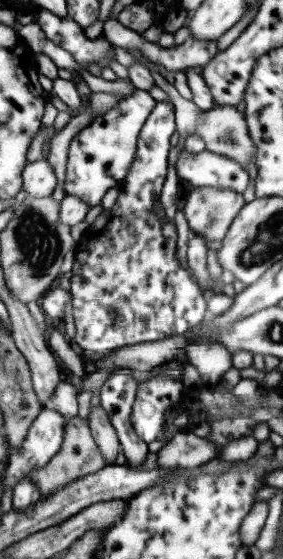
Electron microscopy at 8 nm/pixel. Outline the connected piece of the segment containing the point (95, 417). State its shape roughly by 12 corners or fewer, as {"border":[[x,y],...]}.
{"border":[[90,407],[90,436],[102,458],[113,464],[121,446],[106,412]]}

